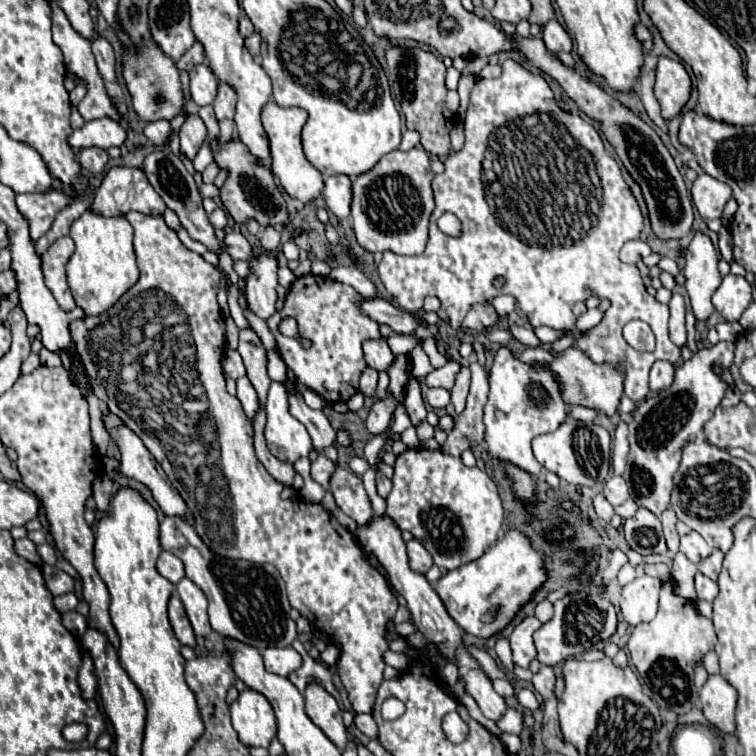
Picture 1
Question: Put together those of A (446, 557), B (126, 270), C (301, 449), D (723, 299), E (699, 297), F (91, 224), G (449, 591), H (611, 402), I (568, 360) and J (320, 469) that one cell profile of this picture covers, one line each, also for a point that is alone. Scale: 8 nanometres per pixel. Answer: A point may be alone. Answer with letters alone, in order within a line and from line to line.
A
B F
C
D
E
G
H I
J

